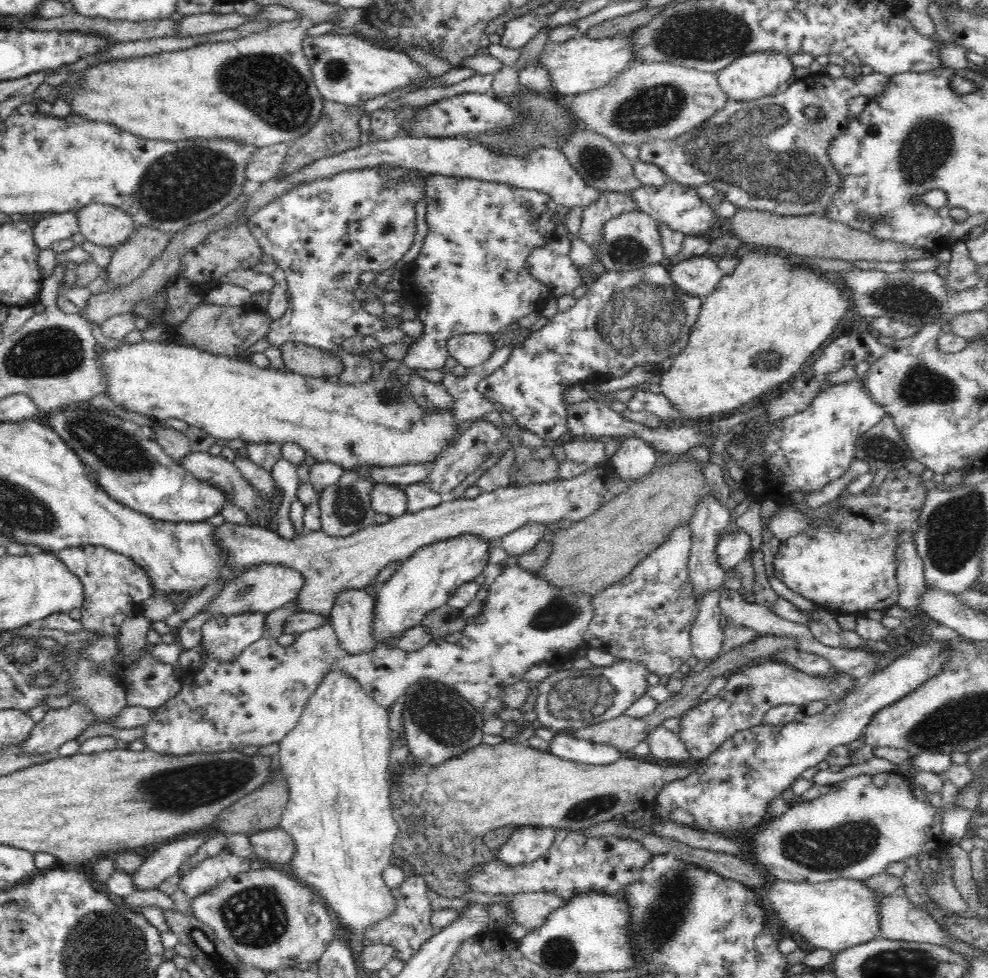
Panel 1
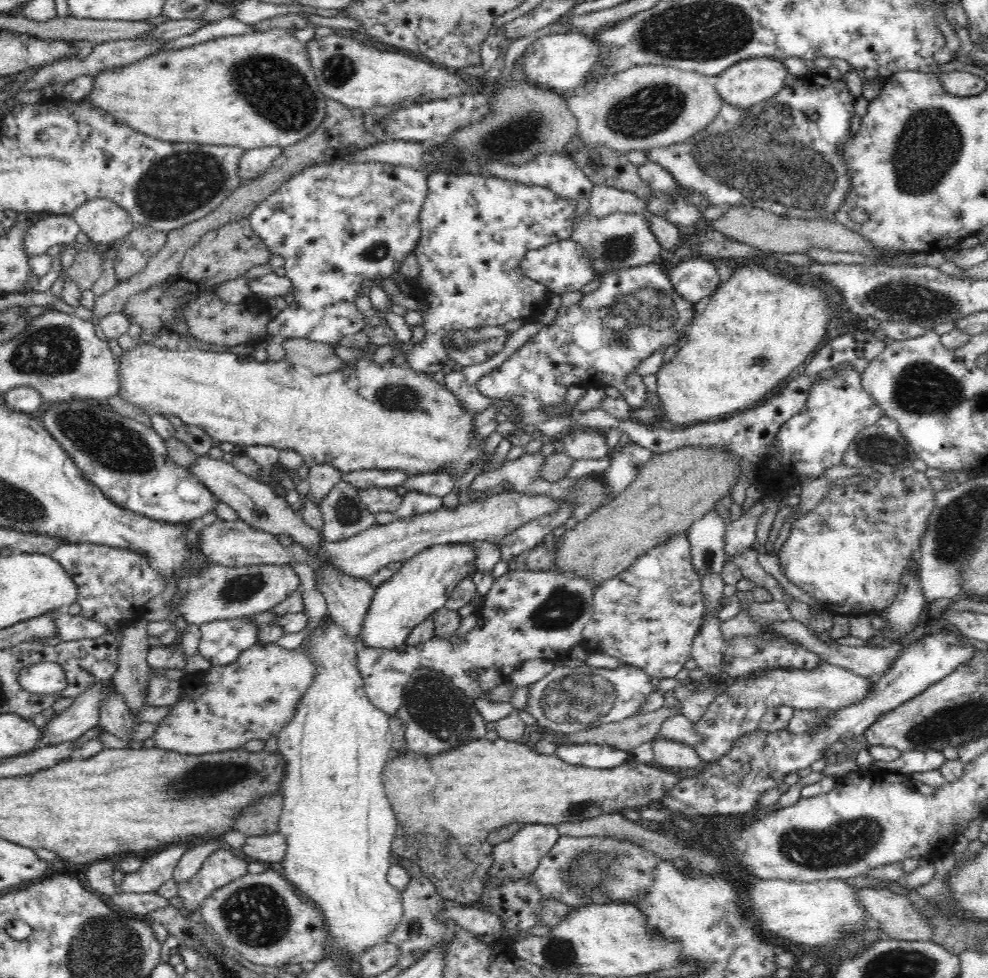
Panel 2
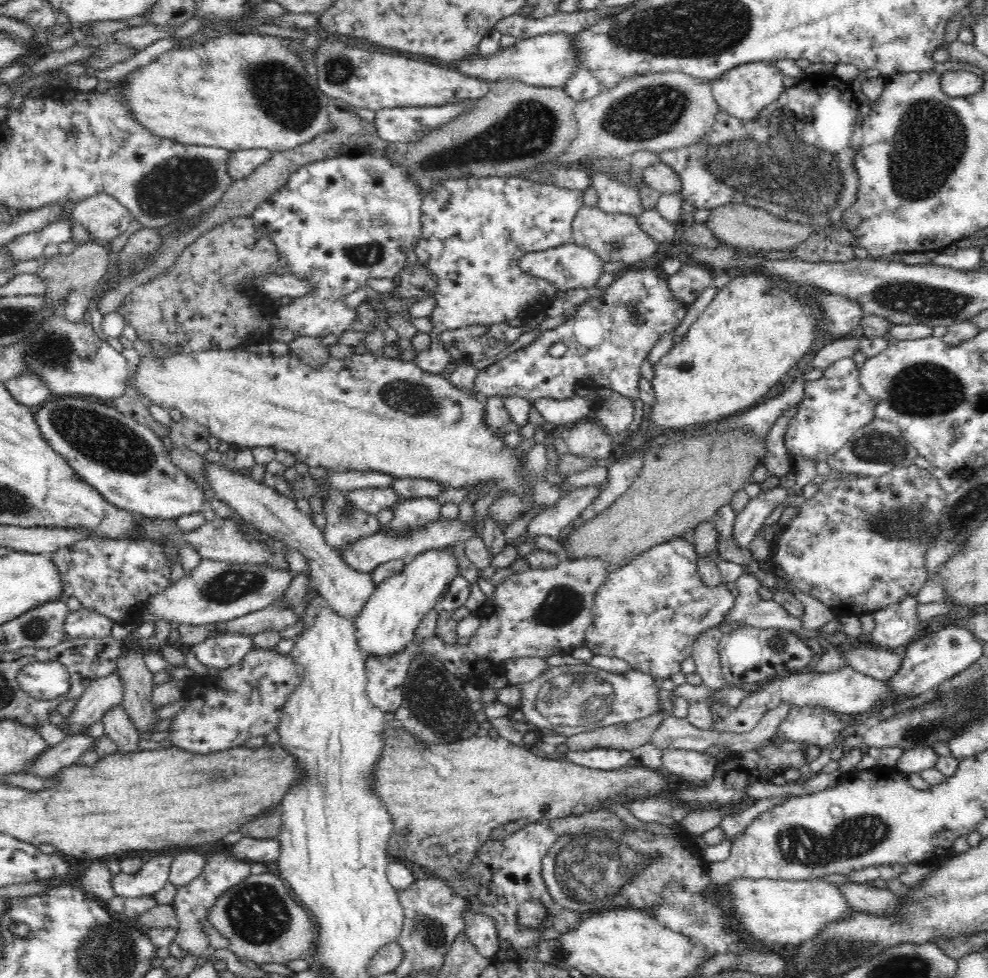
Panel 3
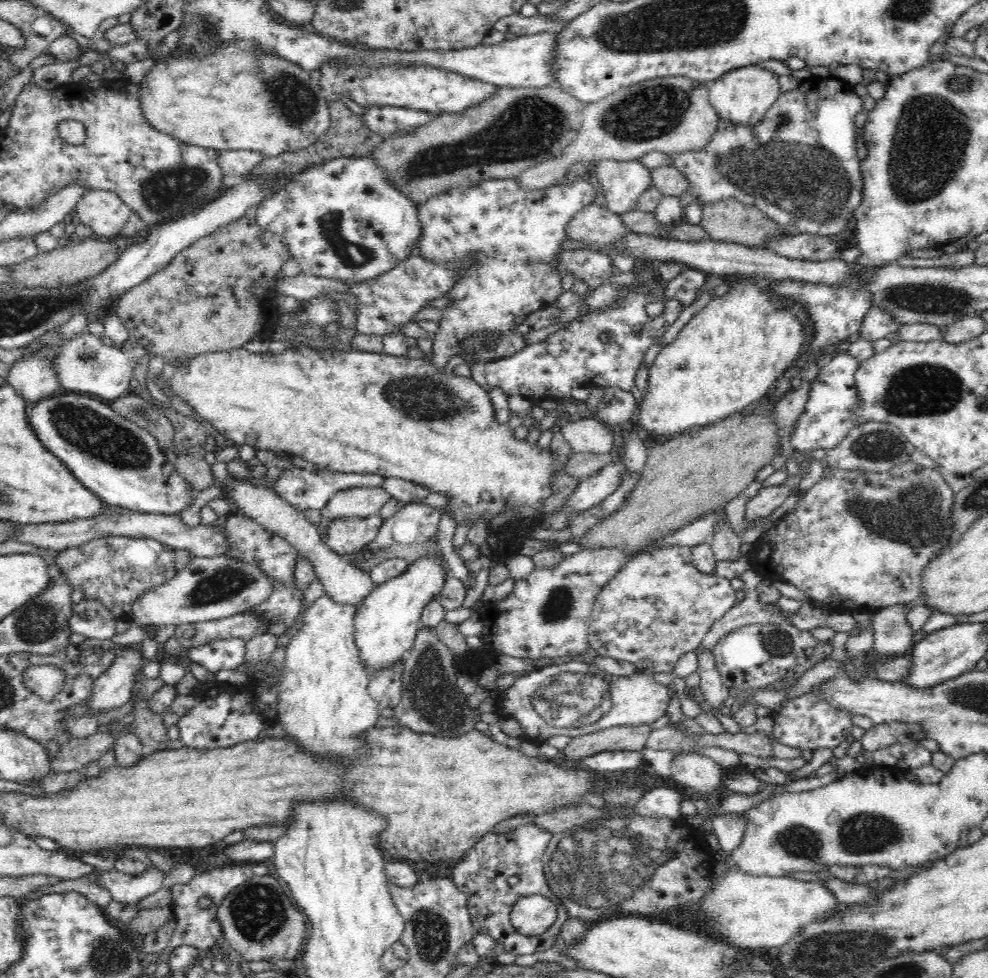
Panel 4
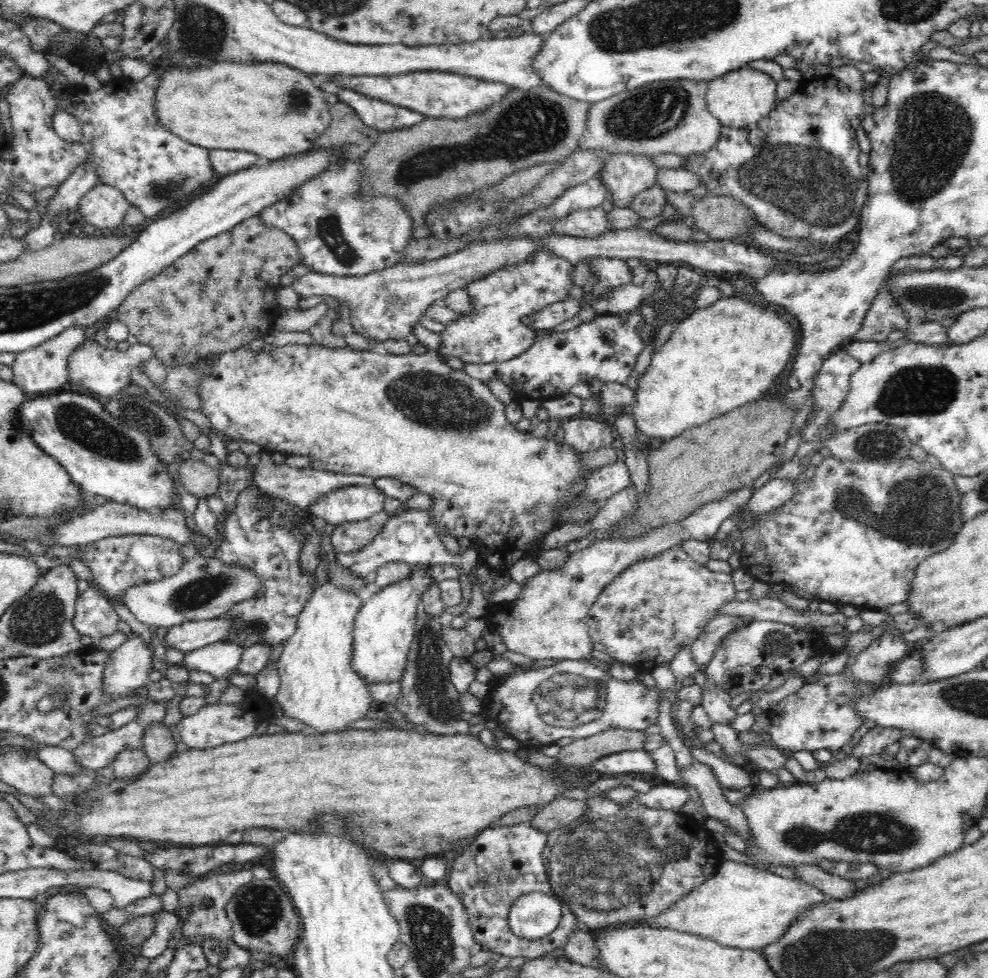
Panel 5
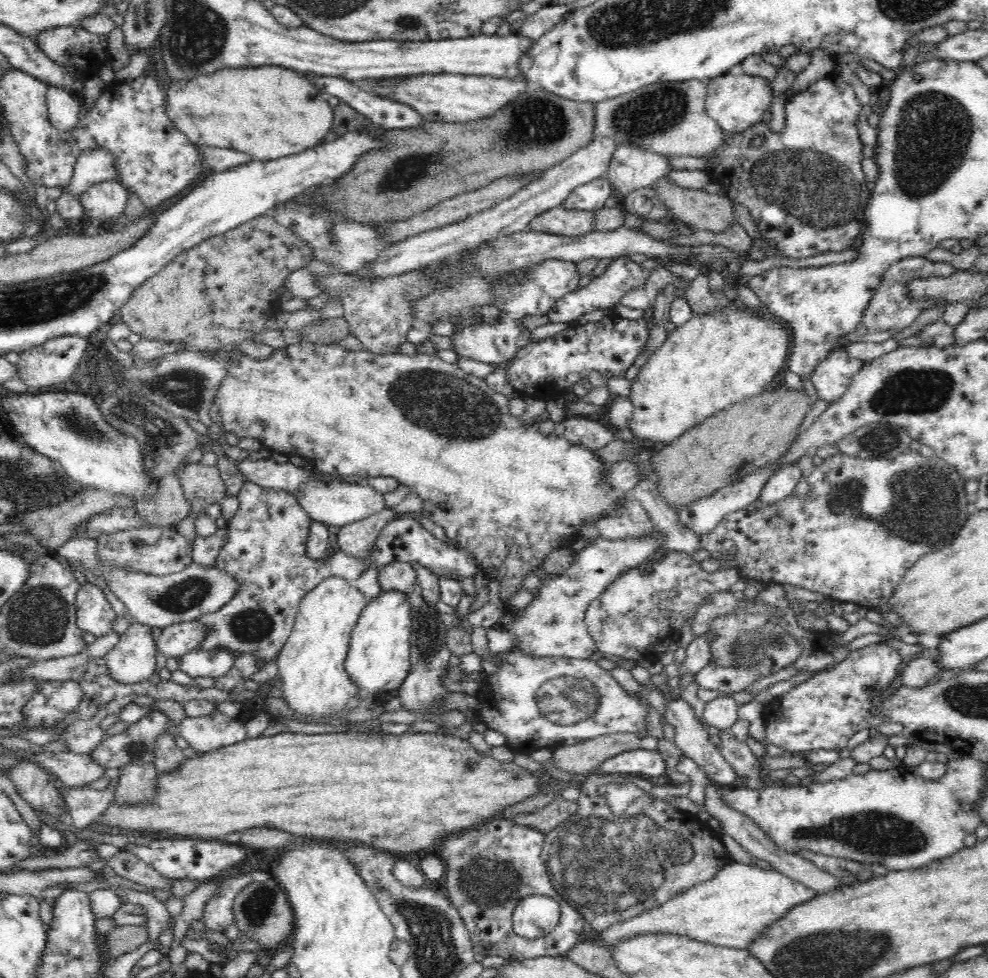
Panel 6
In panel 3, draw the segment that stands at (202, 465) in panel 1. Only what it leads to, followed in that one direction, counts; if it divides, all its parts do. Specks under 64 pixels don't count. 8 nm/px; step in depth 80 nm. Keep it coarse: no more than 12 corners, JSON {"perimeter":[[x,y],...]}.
{"perimeter":[[206,462],[214,498],[305,556],[327,606],[355,621],[376,588],[294,498]]}

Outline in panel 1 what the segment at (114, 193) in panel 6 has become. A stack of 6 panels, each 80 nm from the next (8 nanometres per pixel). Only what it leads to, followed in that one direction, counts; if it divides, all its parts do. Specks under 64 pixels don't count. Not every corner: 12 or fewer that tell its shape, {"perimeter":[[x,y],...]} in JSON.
{"perimeter":[[102,202],[76,214],[94,245],[118,248],[136,232],[130,214]]}

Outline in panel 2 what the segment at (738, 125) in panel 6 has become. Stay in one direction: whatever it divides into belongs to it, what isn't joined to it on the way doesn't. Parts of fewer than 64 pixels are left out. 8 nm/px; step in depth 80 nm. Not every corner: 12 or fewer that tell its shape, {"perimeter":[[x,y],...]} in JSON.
{"perimeter":[[747,58],[718,74],[723,103],[749,110],[776,96],[786,65]]}

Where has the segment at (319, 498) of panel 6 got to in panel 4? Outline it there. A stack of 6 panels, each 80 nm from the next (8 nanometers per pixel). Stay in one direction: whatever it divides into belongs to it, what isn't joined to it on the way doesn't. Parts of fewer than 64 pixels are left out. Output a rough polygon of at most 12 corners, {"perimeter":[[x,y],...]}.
{"perimeter":[[384,487],[336,492],[321,510],[330,520],[378,515],[392,495]]}

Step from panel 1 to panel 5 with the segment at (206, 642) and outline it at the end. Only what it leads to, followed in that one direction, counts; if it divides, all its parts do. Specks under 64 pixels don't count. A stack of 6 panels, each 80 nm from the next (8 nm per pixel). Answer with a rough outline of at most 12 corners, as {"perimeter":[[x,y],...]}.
{"perimeter":[[218,641],[182,662],[215,679],[238,670],[245,648]]}

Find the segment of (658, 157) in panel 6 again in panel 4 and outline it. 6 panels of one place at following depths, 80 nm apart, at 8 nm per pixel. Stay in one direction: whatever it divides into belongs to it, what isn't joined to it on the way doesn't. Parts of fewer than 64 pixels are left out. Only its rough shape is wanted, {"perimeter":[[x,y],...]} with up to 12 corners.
{"perimeter":[[637,160],[599,161],[591,178],[607,210],[636,211],[652,187]]}

